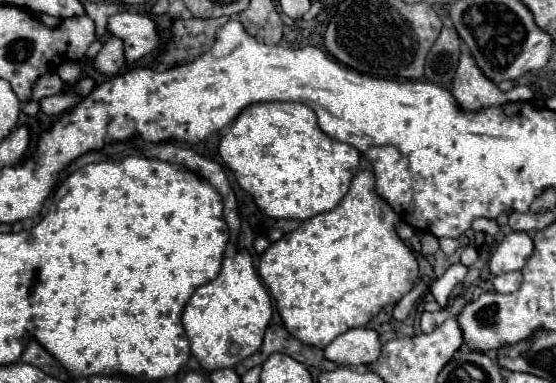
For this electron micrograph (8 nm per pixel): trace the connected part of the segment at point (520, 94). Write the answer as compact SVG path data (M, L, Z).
M468 52L460 56L460 66L450 90L456 102L464 106L464 110L480 110L480 106L500 106L500 102L528 102L534 98L534 92L528 86L520 84L516 84L516 88L512 88L510 92L500 92L498 86L482 74Z

